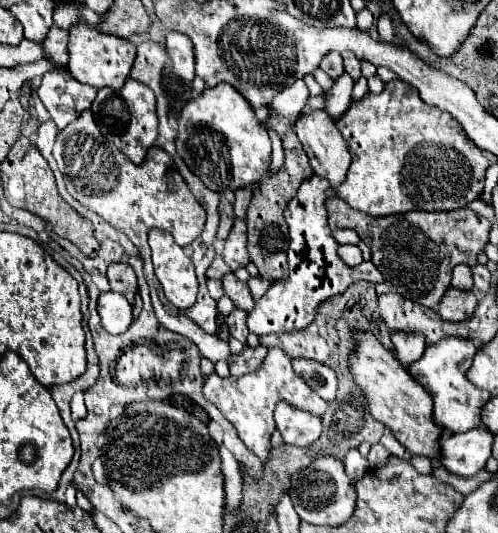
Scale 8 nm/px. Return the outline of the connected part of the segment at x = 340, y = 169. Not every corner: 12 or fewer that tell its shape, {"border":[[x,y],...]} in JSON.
{"border":[[325,110],[295,128],[313,172],[335,190],[351,154]]}

